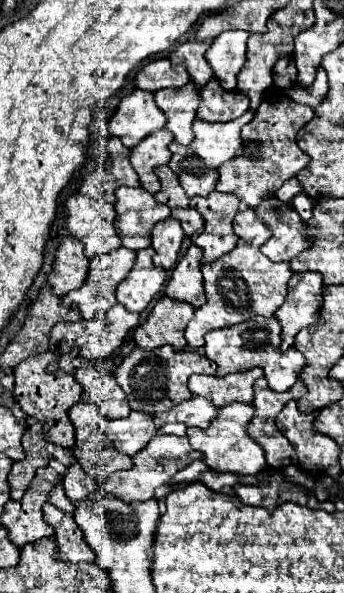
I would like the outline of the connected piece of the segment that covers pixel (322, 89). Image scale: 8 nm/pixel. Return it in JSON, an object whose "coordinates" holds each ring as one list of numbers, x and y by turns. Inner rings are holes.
{"coordinates":[[319,66,317,70,317,78,309,88,287,88,285,90,295,102,301,104,309,104,309,106,319,106,327,94,327,74,325,70]]}

